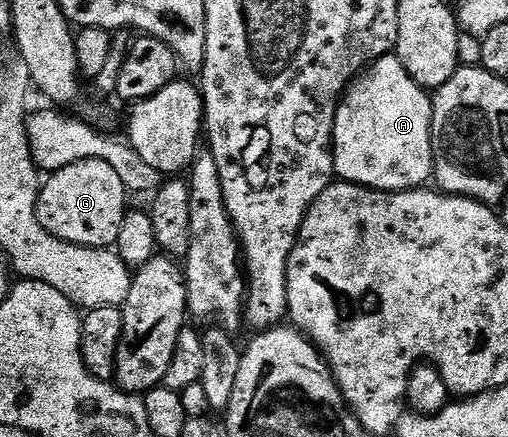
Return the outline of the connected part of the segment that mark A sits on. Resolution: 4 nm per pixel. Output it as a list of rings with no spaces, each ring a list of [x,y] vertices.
[[[394,54],[382,56],[364,68],[347,85],[335,110],[333,155],[336,177],[348,184],[360,184],[382,192],[407,192],[411,188],[424,187],[435,170],[431,145],[431,101],[432,97],[420,84],[413,82],[413,78],[409,78],[405,66],[401,66]]]

